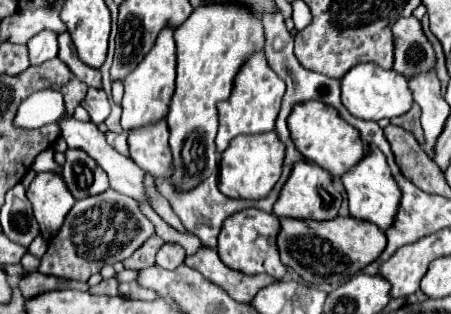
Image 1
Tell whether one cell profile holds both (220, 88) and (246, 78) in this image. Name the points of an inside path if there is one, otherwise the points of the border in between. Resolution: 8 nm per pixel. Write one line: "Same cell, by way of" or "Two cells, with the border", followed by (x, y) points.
Two cells, with the border (215, 143), (219, 126), (217, 103), (230, 97), (234, 78), (241, 65), (246, 61), (246, 58), (254, 52), (263, 50)

